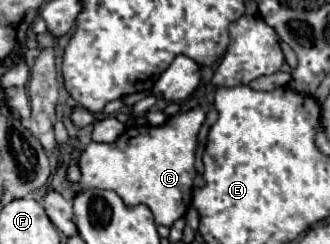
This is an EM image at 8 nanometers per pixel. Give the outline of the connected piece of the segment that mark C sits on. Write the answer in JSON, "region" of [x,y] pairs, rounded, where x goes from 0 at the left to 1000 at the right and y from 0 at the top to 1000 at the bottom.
{"region":[[[591,439],[548,455],[506,488],[500,512],[464,520],[464,512],[421,512],[403,529],[385,529],[355,578],[342,586],[270,586],[264,611],[245,635],[245,783],[264,775],[330,775],[348,783],[379,840],[445,840],[476,922],[518,930],[548,881],[567,873],[579,848],[579,783],[585,783],[585,734],[597,717],[591,701],[591,619],[597,619],[597,545],[621,496],[621,447]]]}

